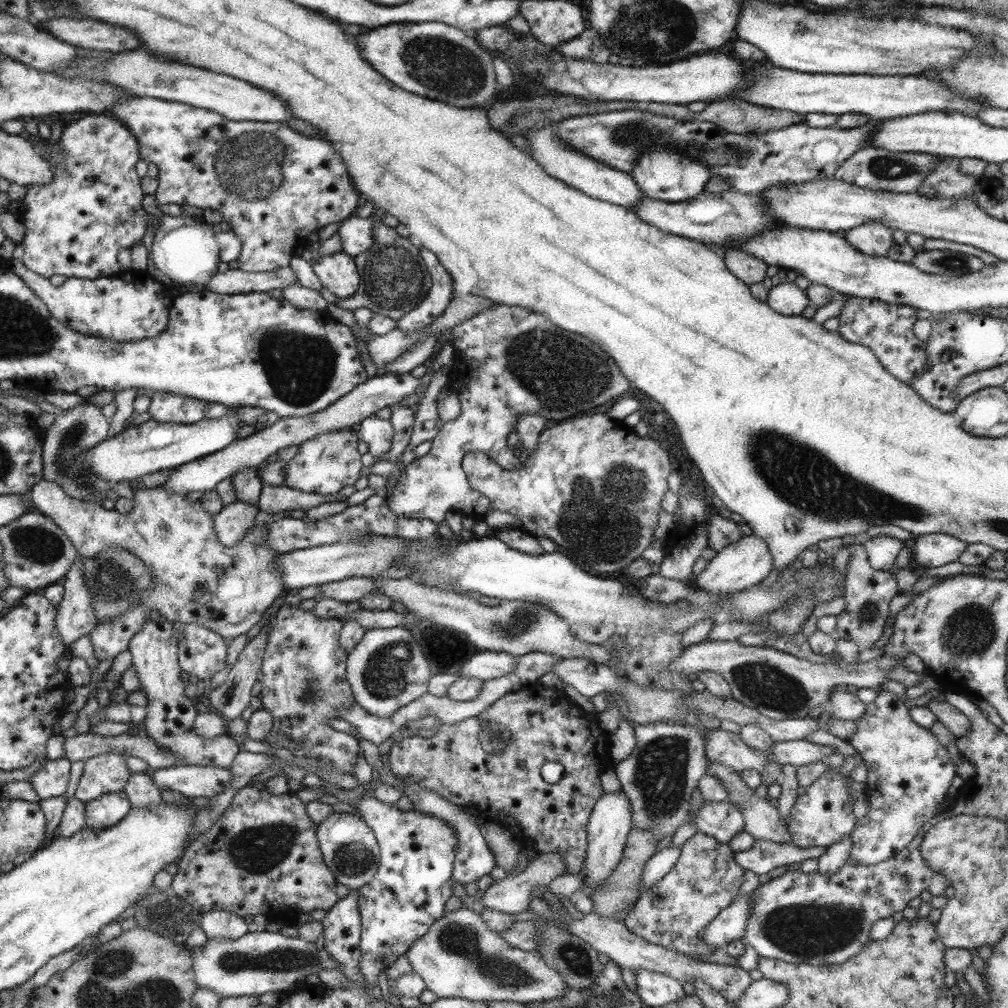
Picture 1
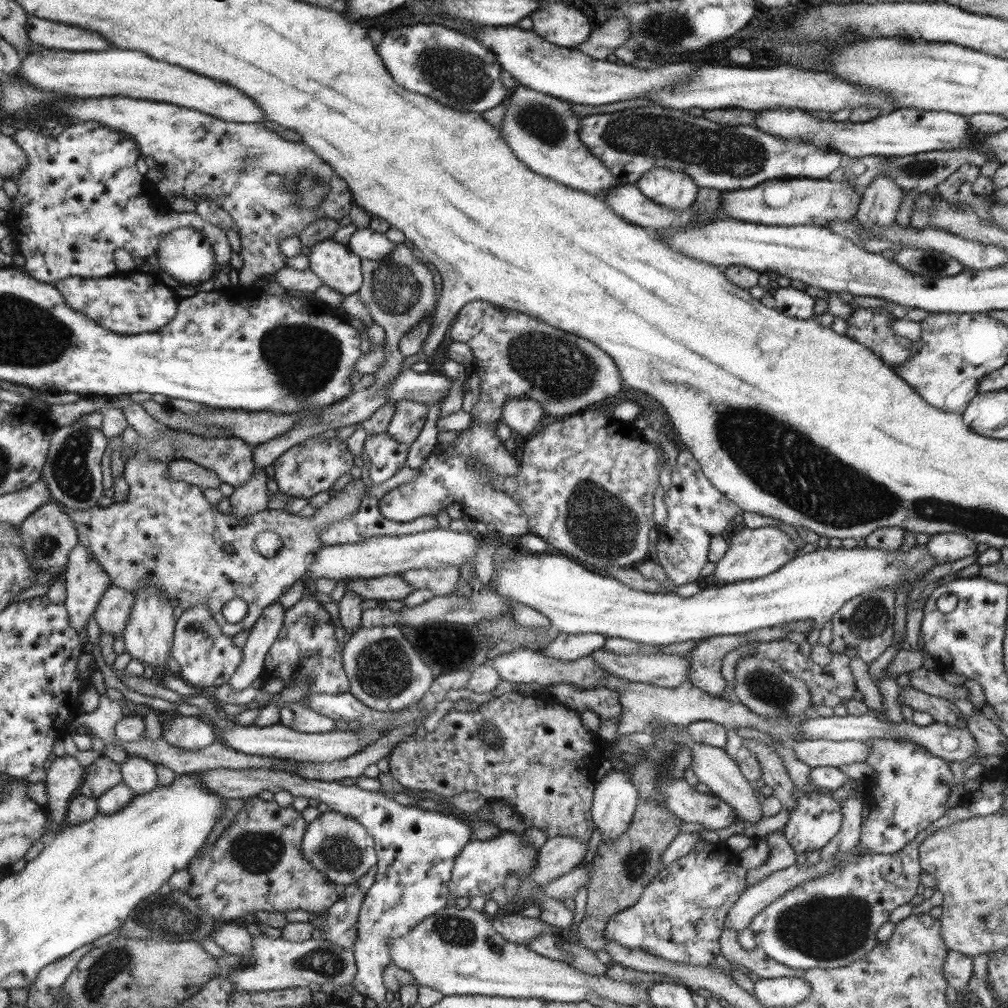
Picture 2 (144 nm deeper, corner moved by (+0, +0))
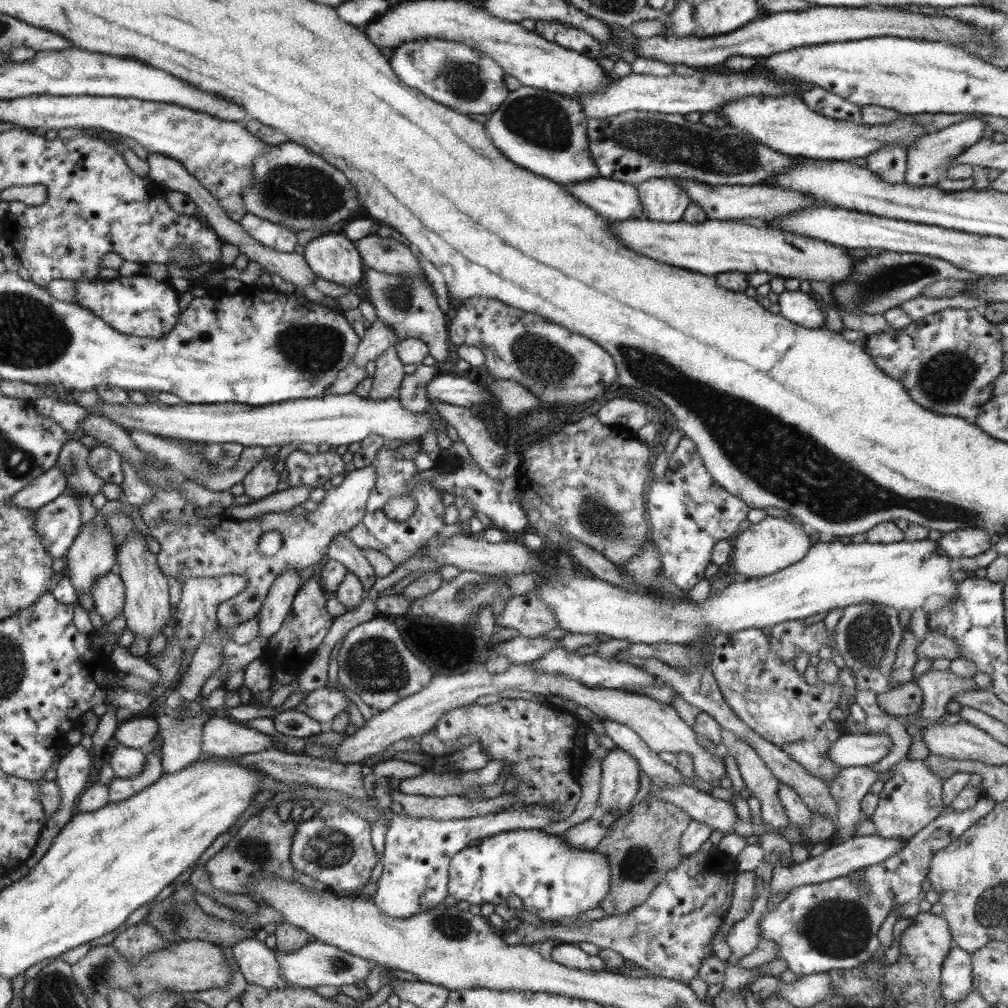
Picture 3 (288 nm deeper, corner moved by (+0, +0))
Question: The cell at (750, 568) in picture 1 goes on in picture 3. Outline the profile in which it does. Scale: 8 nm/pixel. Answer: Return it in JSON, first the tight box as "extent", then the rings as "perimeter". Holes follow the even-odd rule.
{"extent":[729,516,811,578],"perimeter":[[[767,516],[761,522],[751,524],[747,528],[747,532],[741,532],[735,538],[735,546],[729,556],[731,570],[735,572],[735,576],[743,576],[743,578],[771,576],[771,574],[781,572],[783,568],[789,568],[791,564],[797,564],[799,560],[803,560],[811,548],[809,540],[811,538],[807,538],[807,534],[801,530],[801,526],[795,524],[793,520]]]}

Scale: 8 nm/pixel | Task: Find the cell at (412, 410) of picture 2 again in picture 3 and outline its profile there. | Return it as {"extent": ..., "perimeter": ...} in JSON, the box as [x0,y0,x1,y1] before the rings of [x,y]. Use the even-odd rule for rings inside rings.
{"extent":[397,366,435,414],"perimeter":[[[417,366],[409,376],[401,380],[401,386],[397,388],[397,400],[399,404],[409,410],[411,414],[421,414],[427,408],[427,396],[425,386],[435,378],[433,366]]]}

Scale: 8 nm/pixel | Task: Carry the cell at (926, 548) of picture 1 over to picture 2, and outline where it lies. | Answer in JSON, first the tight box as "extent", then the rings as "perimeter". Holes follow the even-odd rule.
{"extent":[925,532,977,564],"perimeter":[[[951,532],[951,534],[931,536],[929,542],[925,544],[925,550],[933,556],[937,564],[945,564],[945,562],[955,562],[965,556],[973,556],[977,550],[977,544],[973,544],[973,540],[961,534]]]}

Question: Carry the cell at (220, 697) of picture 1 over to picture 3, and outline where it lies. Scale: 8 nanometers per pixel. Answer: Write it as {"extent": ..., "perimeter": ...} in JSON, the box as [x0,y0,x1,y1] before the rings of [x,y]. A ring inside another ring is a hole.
{"extent":[257,570,301,640],"perimeter":[[[289,570],[289,572],[281,572],[277,576],[277,580],[273,582],[273,586],[269,588],[265,602],[261,604],[261,612],[259,612],[259,636],[257,640],[269,640],[277,634],[277,630],[281,628],[285,616],[291,610],[293,598],[301,586],[299,582],[301,572],[299,570]]]}

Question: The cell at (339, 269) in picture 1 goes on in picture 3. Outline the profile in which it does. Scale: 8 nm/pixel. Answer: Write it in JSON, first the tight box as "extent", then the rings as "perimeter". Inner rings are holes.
{"extent":[303,232,365,288],"perimeter":[[[341,232],[321,234],[307,242],[303,248],[303,260],[317,278],[345,288],[357,286],[365,278],[365,262],[355,242]]]}

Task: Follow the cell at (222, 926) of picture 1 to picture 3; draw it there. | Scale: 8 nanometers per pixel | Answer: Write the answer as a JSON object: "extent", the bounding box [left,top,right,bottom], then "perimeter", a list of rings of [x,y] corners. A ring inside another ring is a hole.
{"extent":[231,938,291,988],"perimeter":[[[247,938],[233,946],[231,952],[247,984],[257,984],[261,988],[291,988],[281,974],[273,950],[269,950],[265,942]]]}

